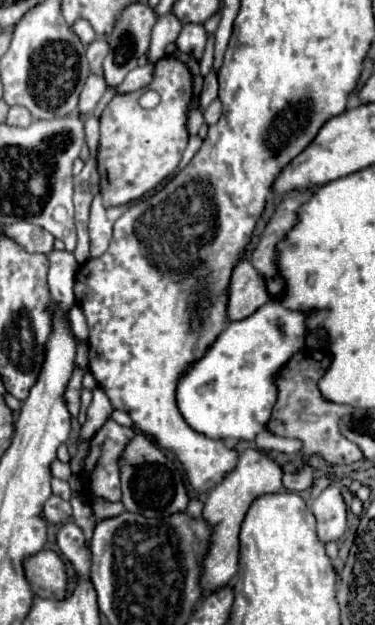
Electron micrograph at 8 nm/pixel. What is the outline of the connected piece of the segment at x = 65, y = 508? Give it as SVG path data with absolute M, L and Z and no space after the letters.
M51 496L51 498L45 502L45 506L43 506L43 510L41 510L41 516L43 516L43 520L45 520L47 524L57 526L57 524L61 524L63 520L67 520L67 518L71 516L71 504L69 504L67 500L59 498L59 496Z

